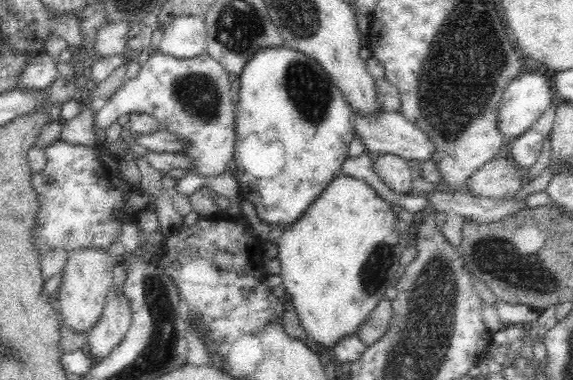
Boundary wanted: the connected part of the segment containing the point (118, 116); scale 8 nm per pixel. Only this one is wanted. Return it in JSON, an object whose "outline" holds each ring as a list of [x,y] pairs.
{"outline":[[[159,50],[156,52],[150,51],[147,62],[140,67],[136,77],[126,80],[126,82],[106,102],[104,102],[103,107],[96,110],[94,120],[92,120],[92,125],[94,125],[94,131],[96,131],[96,133],[105,134],[106,129],[109,128],[111,124],[114,124],[114,122],[117,121],[124,121],[124,117],[126,117],[127,113],[139,112],[148,114],[152,116],[152,118],[156,119],[159,129],[164,129],[164,131],[168,131],[172,133],[172,135],[176,135],[176,139],[180,139],[180,142],[184,143],[184,150],[176,153],[182,153],[182,155],[186,155],[186,157],[188,157],[188,166],[186,166],[186,171],[194,171],[207,178],[207,180],[212,180],[215,179],[216,176],[222,176],[223,172],[228,171],[228,162],[233,160],[233,154],[235,151],[234,145],[236,142],[236,133],[234,109],[236,108],[236,101],[232,99],[232,94],[230,94],[230,83],[231,82],[228,81],[228,73],[222,68],[222,65],[208,55],[207,52],[199,54],[191,59],[181,59],[161,53]]]}

